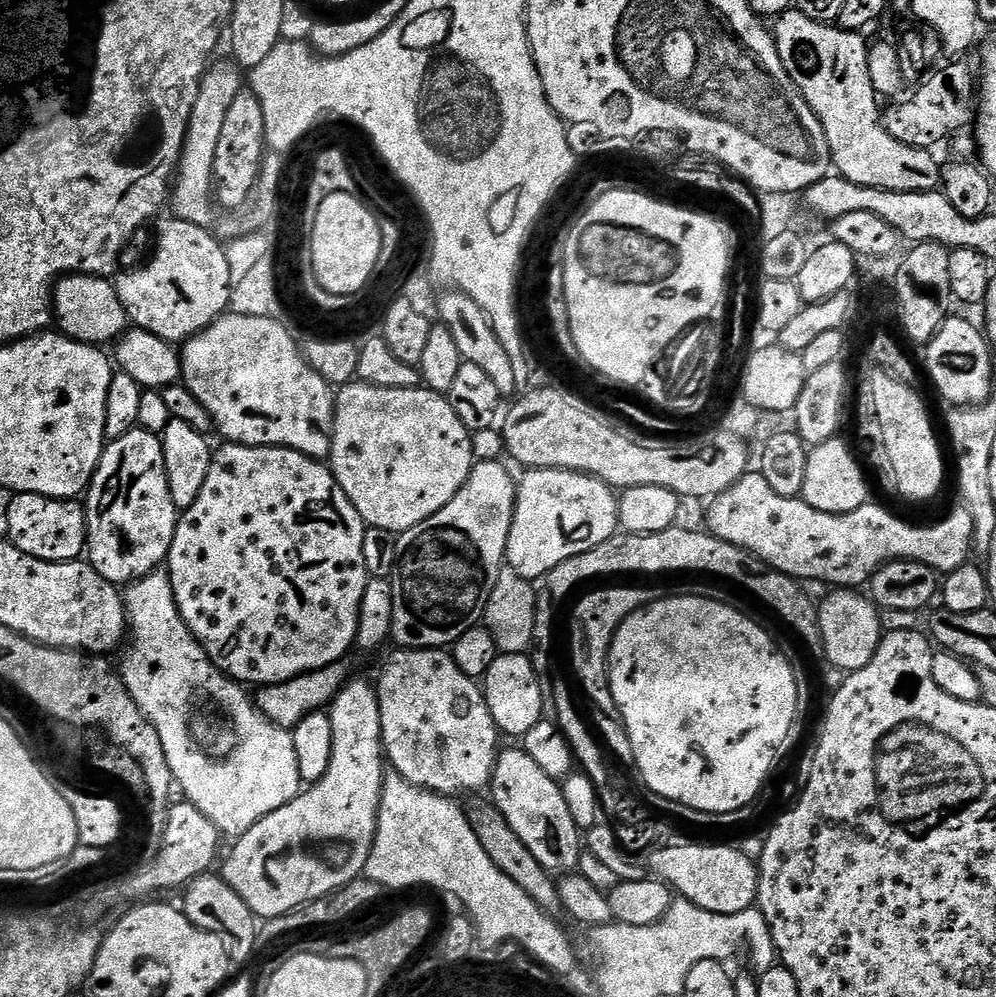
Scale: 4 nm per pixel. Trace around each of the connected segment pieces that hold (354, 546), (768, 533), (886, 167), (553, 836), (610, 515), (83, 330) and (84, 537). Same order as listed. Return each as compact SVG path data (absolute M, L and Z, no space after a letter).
M231 442L221 445L221 448L217 447L213 451L210 474L206 474L206 483L198 493L194 506L179 513L174 542L168 551L166 571L180 617L217 668L245 686L281 684L290 678L301 676L303 672L313 672L328 664L343 661L348 647L356 644L362 594L366 594L370 579L366 570L366 558L362 554L362 538L366 527L364 520L358 510L354 510L350 498L346 498L342 486L336 484L336 475L327 463L313 460L312 457L289 448L256 448L253 444Z
M749 470L745 472L741 480L734 482L734 486L730 486L720 496L715 497L707 507L708 506L707 531L711 532L713 536L718 537L722 542L730 542L734 546L738 546L745 553L755 556L757 561L764 563L765 560L765 562L768 563L765 565L773 572L781 572L782 575L790 576L793 580L799 580L801 582L817 580L820 584L832 584L828 586L835 586L840 590L856 590L861 587L859 584L867 585L869 581L871 581L873 574L890 560L917 560L926 566L935 568L937 573L947 574L954 570L958 570L958 566L969 563L970 556L968 556L968 551L971 553L974 548L974 543L972 541L972 519L963 506L956 506L956 509L954 509L945 520L940 520L937 524L907 524L906 521L899 520L894 513L887 512L882 505L875 504L875 502L863 504L858 510L847 512L846 514L826 514L825 512L814 510L814 506L810 506L803 498L774 494L774 490L770 490L770 482L766 482L766 478L758 470Z
M795 10L783 12L775 24L776 49L782 58L782 66L810 106L810 110L814 110L828 139L832 163L839 175L860 187L881 188L886 191L930 192L941 187L942 168L941 165L936 165L935 158L931 156L933 153L904 145L884 129L881 120L882 108L876 105L878 95L871 84L868 70L870 44L863 40L860 32L845 32L839 26L819 24L816 20L806 18L806 14Z
M522 748L497 755L490 785L491 801L522 840L532 856L551 874L568 874L578 867L582 853L582 834L564 800L557 779L544 772Z
M533 468L516 485L516 509L508 535L507 567L536 582L554 566L611 540L620 528L617 493L598 478L561 468Z
M69 274L60 277L52 290L52 310L58 328L60 324L59 331L71 340L81 340L83 344L111 345L124 335L130 324L115 283L103 276Z
M18 492L8 504L6 535L22 554L51 564L65 564L85 555L88 543L88 513L79 499L55 500L42 494Z

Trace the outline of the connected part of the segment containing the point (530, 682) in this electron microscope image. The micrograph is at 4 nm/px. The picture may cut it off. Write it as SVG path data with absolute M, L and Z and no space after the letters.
M510 654L497 655L490 670L482 677L482 691L490 706L490 714L494 718L497 729L505 737L523 738L528 731L545 719L544 695L540 685L541 673L532 665L531 655Z

